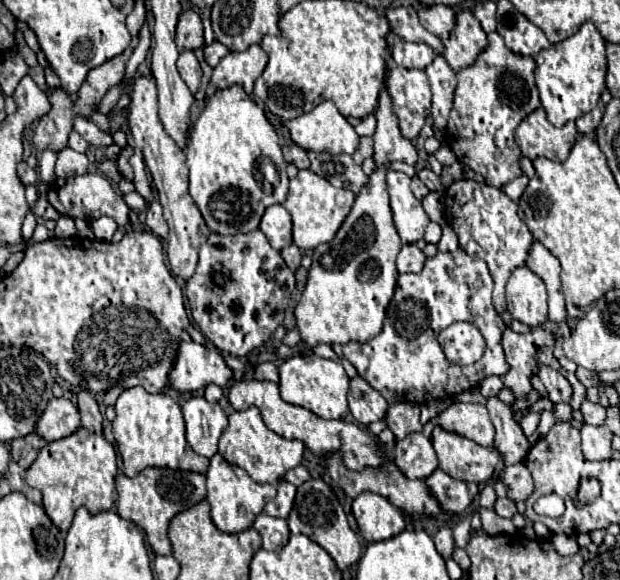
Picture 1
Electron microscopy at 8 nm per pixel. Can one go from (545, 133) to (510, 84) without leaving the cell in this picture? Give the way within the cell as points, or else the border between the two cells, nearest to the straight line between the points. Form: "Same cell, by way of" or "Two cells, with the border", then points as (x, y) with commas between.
Two cells, with the border (523, 156), (515, 139), (516, 128), (528, 114), (541, 107)

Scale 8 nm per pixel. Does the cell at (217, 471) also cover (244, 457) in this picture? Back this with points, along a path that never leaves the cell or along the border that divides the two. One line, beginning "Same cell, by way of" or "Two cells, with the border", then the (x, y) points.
Two cells, with the border (217, 453), (220, 453), (230, 464), (243, 468), (252, 480), (259, 483), (272, 484), (272, 486), (277, 487)

